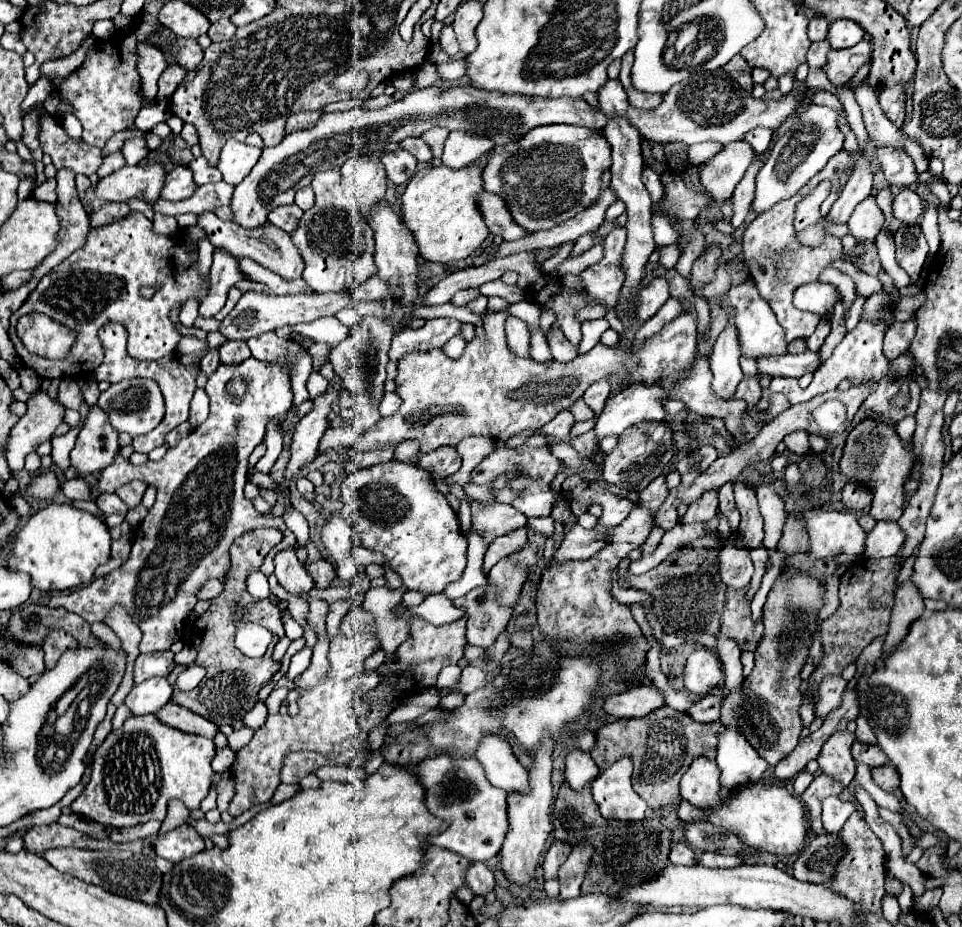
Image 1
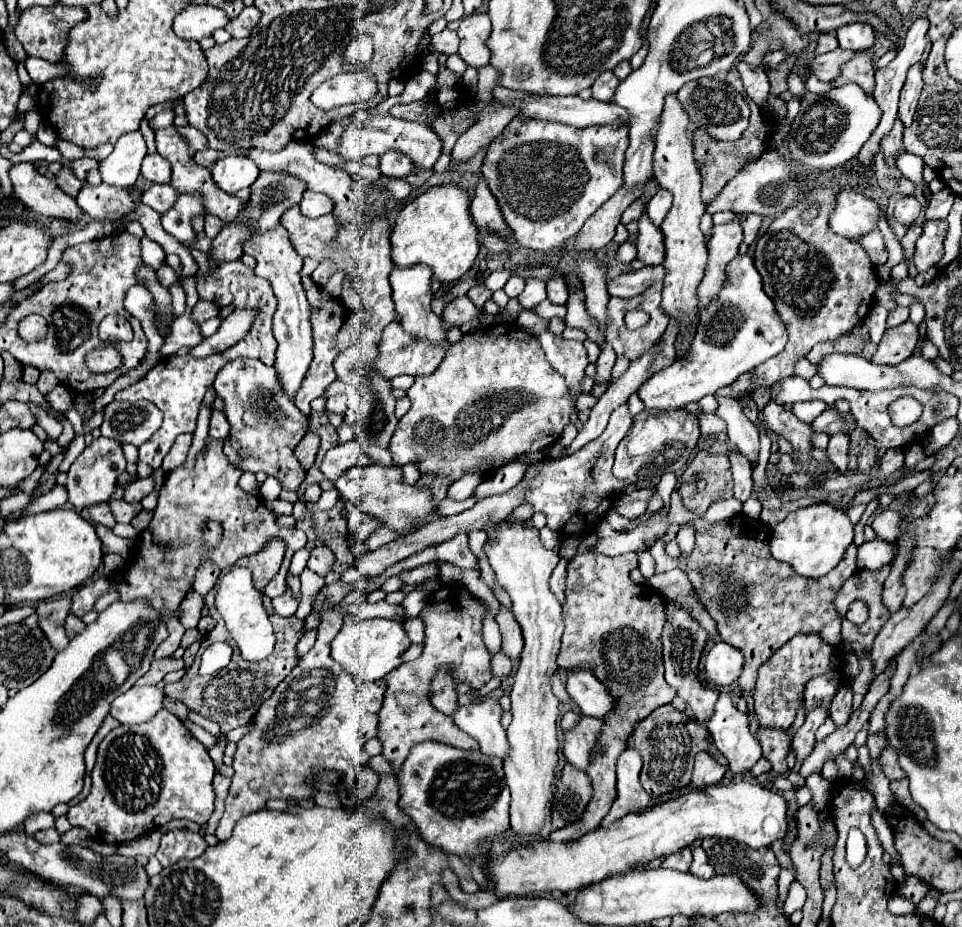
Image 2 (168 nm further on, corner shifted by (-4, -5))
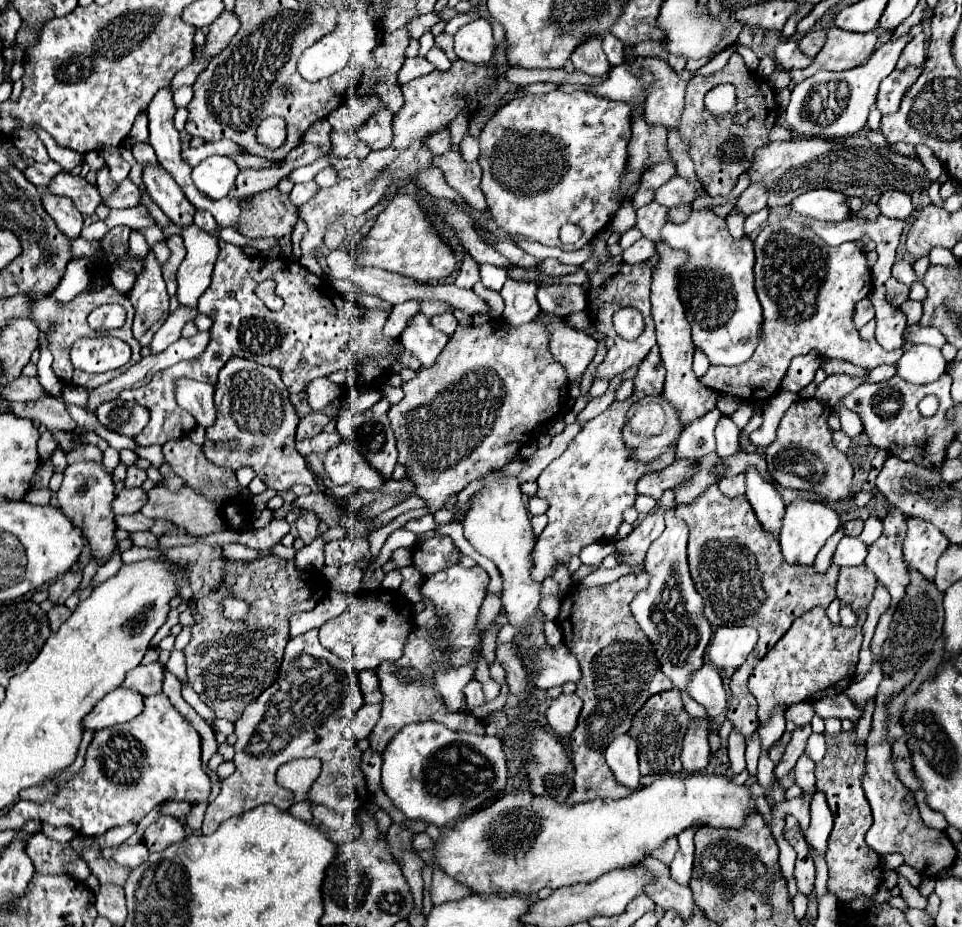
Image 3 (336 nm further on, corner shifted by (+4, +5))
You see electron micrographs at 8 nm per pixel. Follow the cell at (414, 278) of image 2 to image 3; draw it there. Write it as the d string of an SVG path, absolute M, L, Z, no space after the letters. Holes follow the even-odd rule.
M417 314L411 320L413 324L403 330L399 340L421 362L423 368L429 368L435 364L437 356L443 352L445 342L449 342L449 336L435 330L429 324L429 318L423 314Z

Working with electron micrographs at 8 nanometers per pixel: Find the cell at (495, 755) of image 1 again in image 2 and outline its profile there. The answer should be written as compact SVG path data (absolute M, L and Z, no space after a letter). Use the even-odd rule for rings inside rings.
M491 698L479 704L459 706L453 714L453 722L481 744L481 752L485 756L495 756L505 762L505 758L509 756L509 742L505 728L499 724L501 712L503 710L499 702Z

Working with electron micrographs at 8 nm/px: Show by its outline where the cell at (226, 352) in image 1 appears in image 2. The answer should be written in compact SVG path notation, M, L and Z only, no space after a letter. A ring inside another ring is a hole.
M237 358L219 370L213 386L215 392L225 402L227 420L231 424L231 432L227 440L233 452L225 452L229 462L245 472L261 470L265 474L273 474L281 480L283 488L297 490L301 480L305 478L305 470L295 460L293 450L301 442L309 426L307 426L307 416L303 416L285 394L281 394L275 368L265 366L261 360ZM239 448L251 450L247 458L241 458L241 462L237 454Z

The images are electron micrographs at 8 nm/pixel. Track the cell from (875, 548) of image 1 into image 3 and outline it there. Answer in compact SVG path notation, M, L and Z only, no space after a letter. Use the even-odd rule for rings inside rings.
M845 536L833 554L833 564L843 568L843 566L861 566L867 556L867 546L855 538L855 536Z

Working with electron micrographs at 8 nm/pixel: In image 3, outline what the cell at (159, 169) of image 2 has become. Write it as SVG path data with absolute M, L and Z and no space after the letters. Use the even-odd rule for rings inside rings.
M161 166L145 168L143 182L147 186L147 194L175 226L183 228L193 224L193 204L185 200L185 194L181 192L181 188L177 188L177 182Z

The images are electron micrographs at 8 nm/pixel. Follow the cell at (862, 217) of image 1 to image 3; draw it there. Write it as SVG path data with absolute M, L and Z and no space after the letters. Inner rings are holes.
M823 188L803 192L791 202L791 208L799 214L827 222L841 222L849 216L849 206L845 202L845 196L841 196L841 192L823 190Z

